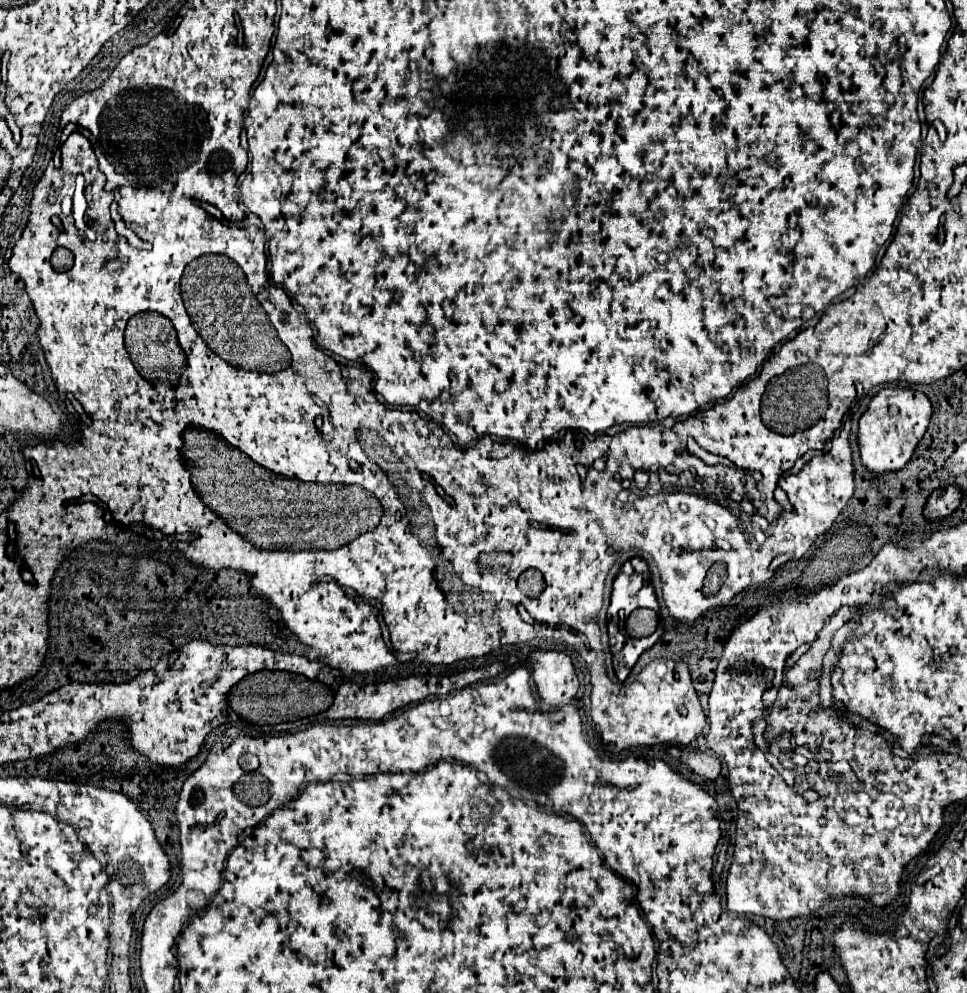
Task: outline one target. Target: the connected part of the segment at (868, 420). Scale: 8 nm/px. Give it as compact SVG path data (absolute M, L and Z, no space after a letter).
M901 386L879 390L859 420L857 442L861 464L873 474L885 474L903 468L909 462L915 446L921 442L929 418L931 418L931 402L923 392Z

